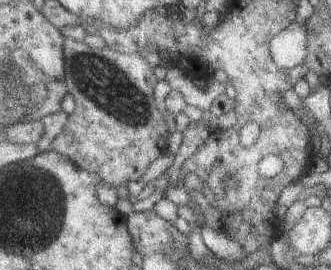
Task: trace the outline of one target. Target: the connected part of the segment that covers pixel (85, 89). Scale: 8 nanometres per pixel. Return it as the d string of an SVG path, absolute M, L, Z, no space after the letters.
M67 36L63 48L66 85L69 94L74 97L76 108L68 116L64 130L52 140L49 150L67 157L80 169L98 174L102 184L116 188L120 200L128 199L130 194L127 184L140 181L152 162L162 157L162 151L167 148L168 126L153 98L154 88L161 74L138 52L120 53L107 47L90 48Z

